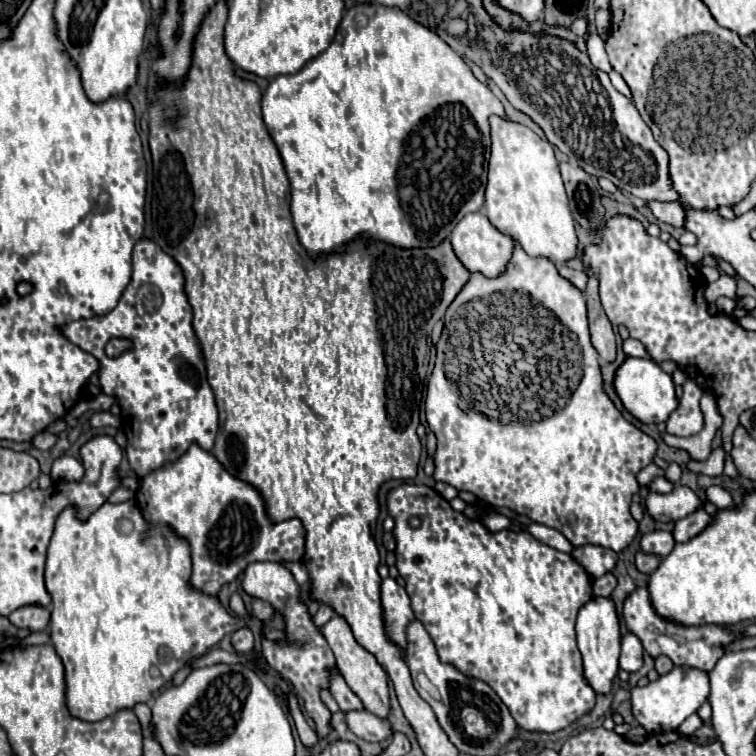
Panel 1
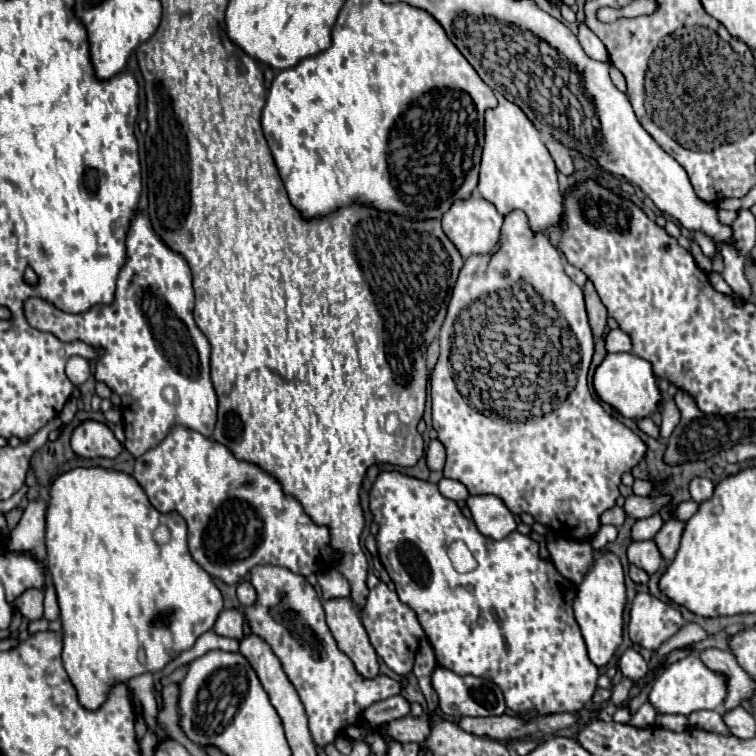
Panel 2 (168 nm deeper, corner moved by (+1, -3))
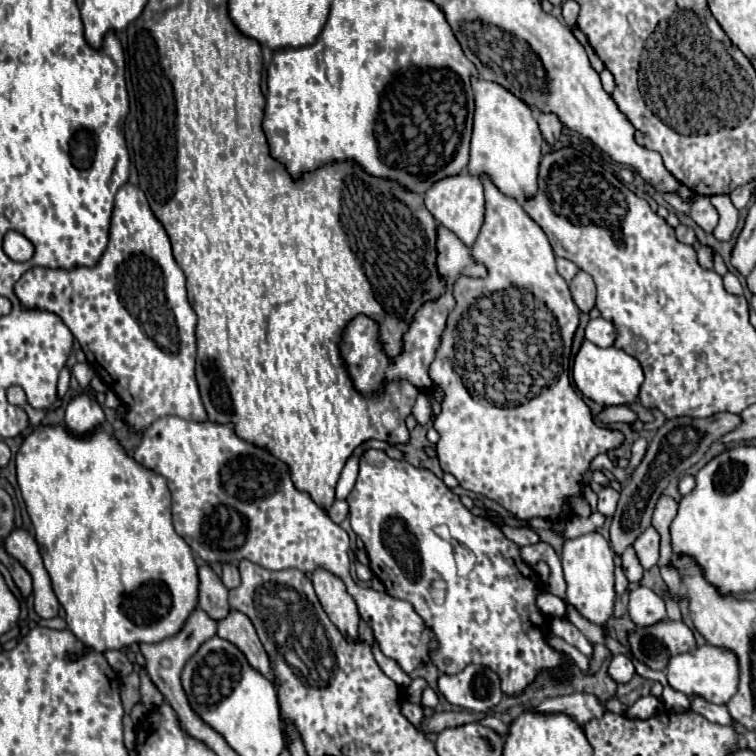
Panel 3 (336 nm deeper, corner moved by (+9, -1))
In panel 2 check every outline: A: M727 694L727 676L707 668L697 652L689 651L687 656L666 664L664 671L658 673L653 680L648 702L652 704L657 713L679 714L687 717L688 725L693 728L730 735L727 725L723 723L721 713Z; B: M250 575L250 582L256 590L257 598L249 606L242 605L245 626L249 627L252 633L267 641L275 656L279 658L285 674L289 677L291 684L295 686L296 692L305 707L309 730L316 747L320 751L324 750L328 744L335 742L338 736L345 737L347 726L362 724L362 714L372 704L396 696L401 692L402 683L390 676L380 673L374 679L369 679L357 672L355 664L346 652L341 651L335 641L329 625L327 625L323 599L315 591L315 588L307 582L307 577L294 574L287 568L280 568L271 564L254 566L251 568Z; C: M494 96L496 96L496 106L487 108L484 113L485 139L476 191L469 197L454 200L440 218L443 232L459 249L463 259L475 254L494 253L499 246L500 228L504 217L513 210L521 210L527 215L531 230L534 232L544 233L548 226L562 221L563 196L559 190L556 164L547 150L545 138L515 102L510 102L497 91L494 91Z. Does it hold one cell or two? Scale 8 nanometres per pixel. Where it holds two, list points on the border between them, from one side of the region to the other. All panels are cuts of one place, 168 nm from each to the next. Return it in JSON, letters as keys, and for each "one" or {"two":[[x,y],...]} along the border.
{"A":{"two":[[720,711],[716,709],[697,709],[691,711],[686,716]]},"B":"one","C":{"two":[[475,192],[487,199],[503,217]]}}

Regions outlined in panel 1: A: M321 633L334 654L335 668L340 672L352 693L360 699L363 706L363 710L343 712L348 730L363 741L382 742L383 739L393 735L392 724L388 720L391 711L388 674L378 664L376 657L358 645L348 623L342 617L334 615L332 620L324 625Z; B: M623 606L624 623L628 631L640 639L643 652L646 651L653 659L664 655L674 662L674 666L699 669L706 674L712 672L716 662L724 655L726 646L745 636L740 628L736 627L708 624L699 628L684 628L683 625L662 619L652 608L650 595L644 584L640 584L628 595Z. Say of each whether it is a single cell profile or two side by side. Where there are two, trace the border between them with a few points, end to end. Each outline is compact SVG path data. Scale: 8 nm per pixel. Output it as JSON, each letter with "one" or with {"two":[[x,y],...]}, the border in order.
{"A":{"two":[[363,710],[367,710],[387,720]]},"B":"one"}

